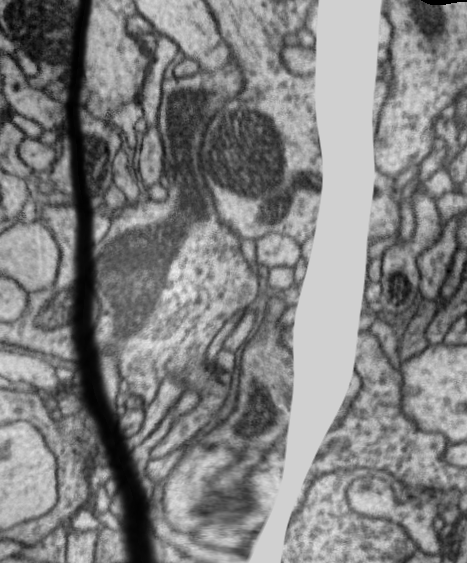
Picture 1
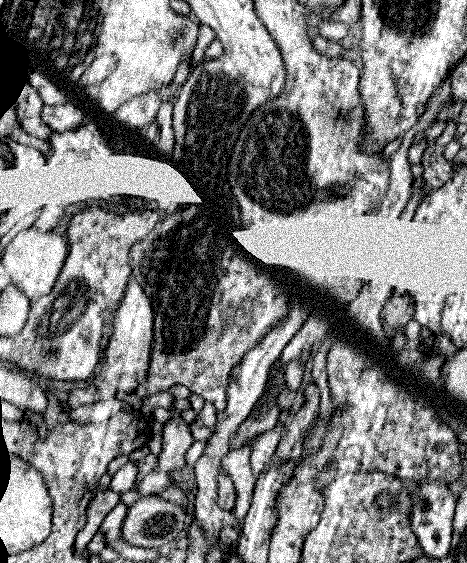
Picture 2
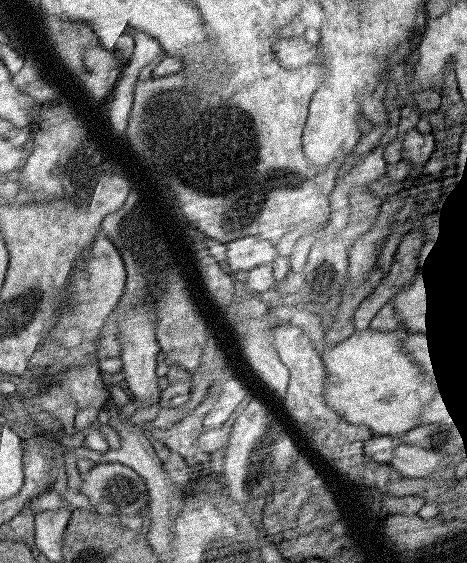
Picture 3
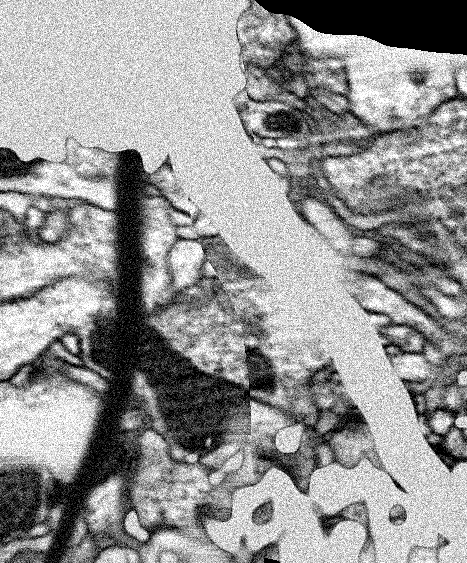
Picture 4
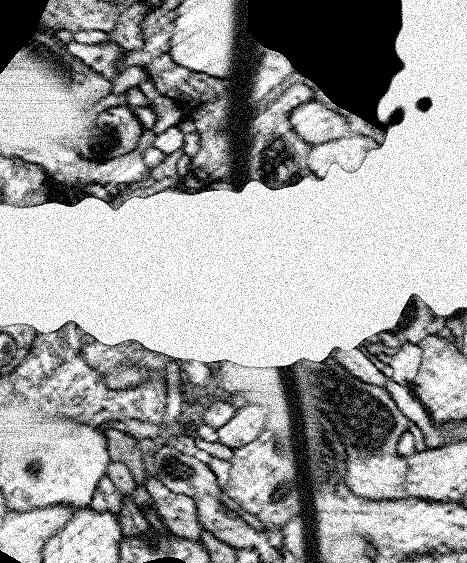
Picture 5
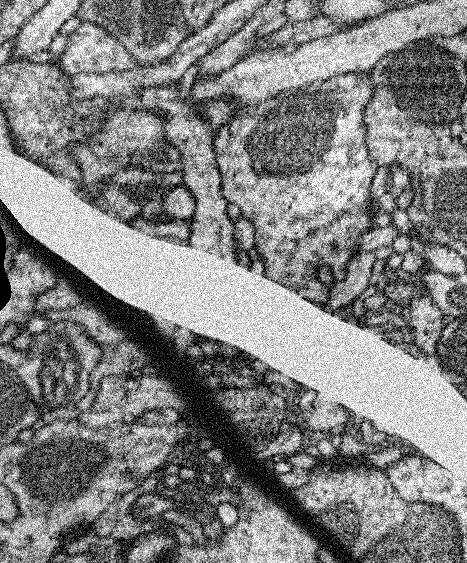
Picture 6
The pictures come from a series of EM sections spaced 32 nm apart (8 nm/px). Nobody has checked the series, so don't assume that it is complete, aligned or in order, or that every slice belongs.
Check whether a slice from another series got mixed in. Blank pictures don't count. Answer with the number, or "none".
6

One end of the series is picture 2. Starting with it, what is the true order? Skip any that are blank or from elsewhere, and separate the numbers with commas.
2, 4, 5, 1, 3

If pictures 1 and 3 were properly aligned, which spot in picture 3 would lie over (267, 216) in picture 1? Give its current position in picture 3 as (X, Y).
(238, 217)

